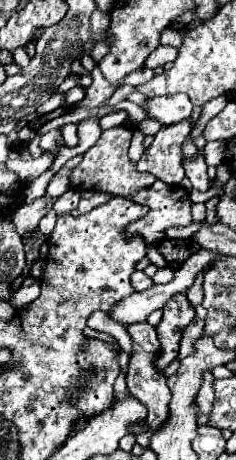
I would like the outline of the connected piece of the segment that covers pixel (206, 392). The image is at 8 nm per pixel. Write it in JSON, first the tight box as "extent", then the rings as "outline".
{"extent":[197,372,215,426],"outline":[[[207,372],[203,374],[203,386],[197,394],[197,406],[199,406],[199,418],[197,418],[197,424],[199,426],[205,426],[209,422],[209,414],[211,414],[211,408],[213,408],[213,402],[215,402],[215,390],[213,390],[213,374]]]}

